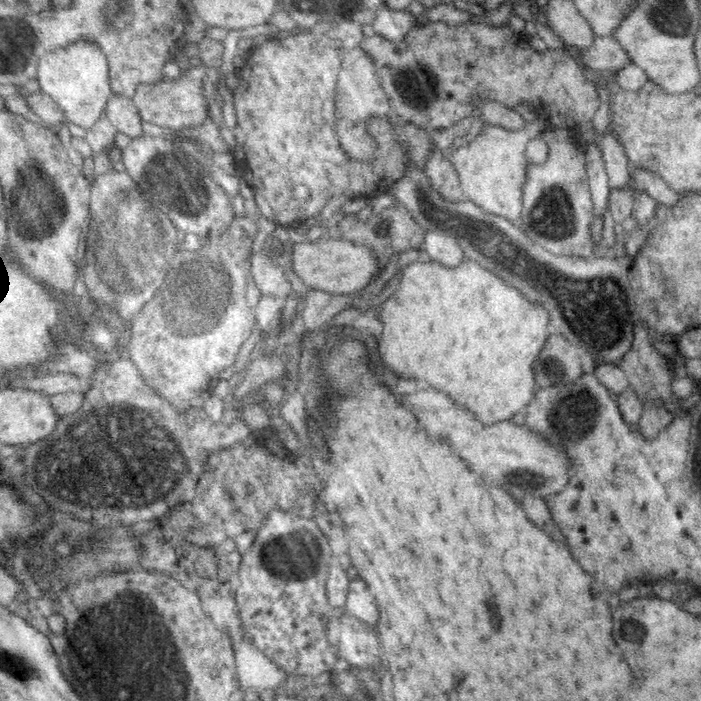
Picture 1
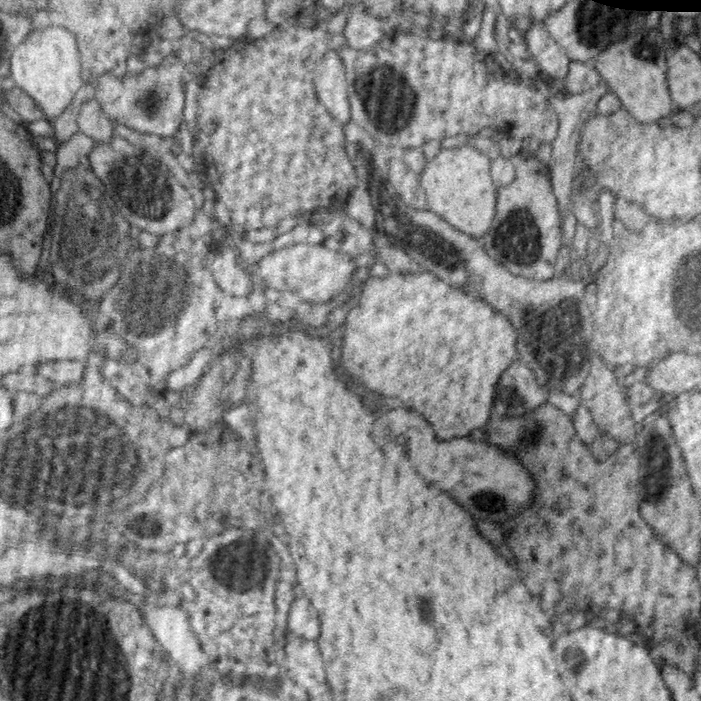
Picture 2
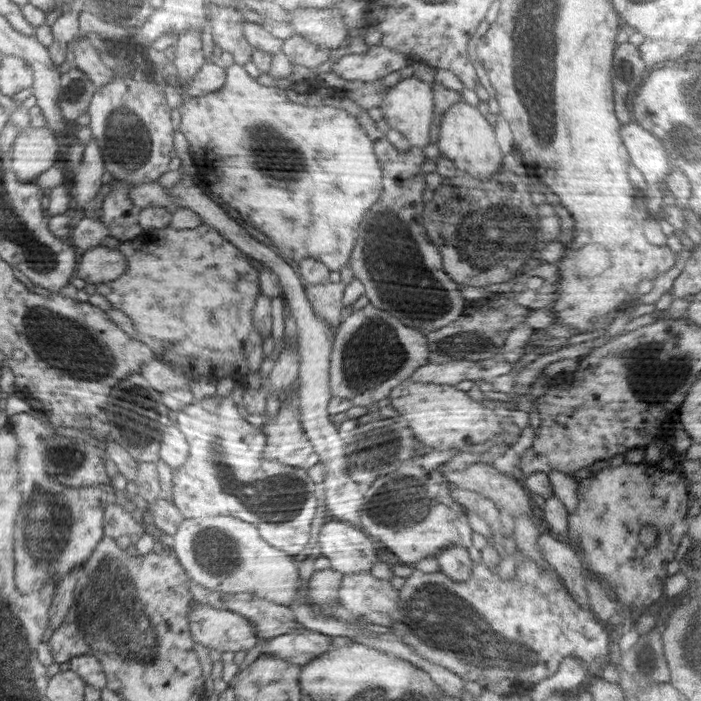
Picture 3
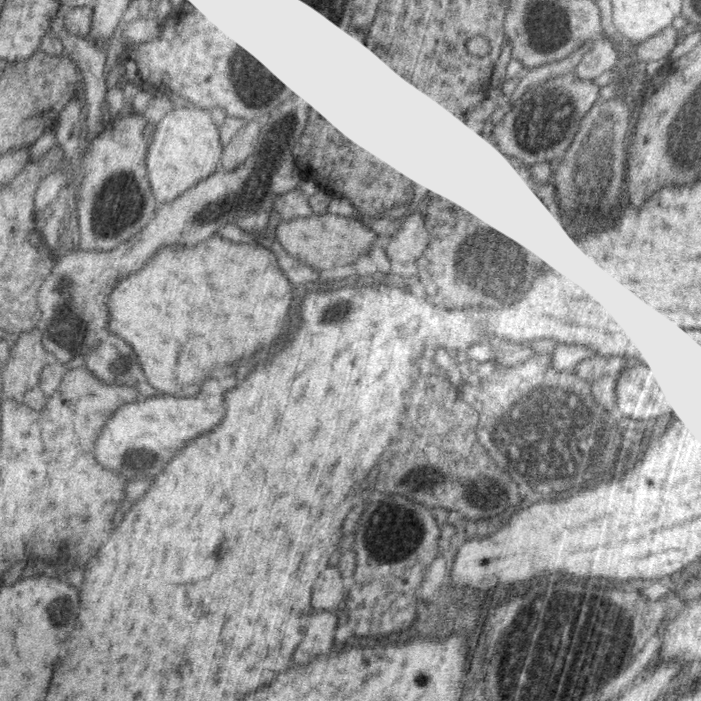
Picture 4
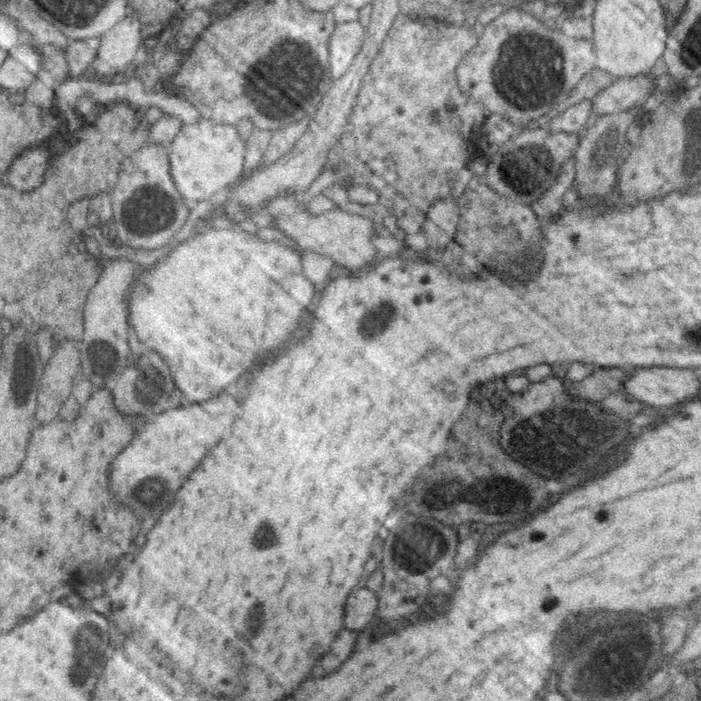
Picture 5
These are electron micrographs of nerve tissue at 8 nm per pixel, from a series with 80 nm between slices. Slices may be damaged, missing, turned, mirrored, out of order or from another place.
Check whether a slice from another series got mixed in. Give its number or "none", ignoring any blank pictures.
3

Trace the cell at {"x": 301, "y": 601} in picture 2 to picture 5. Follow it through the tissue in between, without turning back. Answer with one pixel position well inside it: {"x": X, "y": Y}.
{"x": 360, "y": 606}

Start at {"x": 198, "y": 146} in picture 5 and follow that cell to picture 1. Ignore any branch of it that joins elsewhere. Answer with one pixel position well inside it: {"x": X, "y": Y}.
{"x": 493, "y": 167}

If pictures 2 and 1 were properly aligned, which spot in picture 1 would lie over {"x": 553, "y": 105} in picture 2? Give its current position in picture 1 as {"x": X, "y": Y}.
{"x": 587, "y": 82}

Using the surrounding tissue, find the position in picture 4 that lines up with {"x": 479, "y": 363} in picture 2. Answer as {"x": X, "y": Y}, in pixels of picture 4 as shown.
{"x": 160, "y": 329}

